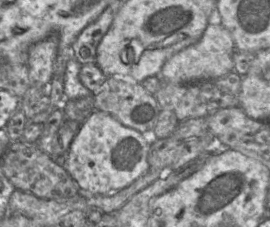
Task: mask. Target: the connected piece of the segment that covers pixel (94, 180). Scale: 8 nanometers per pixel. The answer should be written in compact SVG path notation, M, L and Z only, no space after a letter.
M95 110L81 124L67 151L65 169L73 178L79 189L86 194L107 194L131 185L151 168L148 162L150 143L155 140L153 131L140 133L124 126L108 113Z

